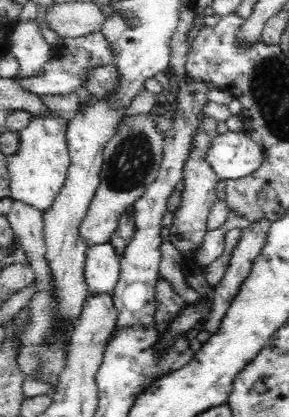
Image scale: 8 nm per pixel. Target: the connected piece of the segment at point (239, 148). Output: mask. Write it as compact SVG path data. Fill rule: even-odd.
M243 130L227 131L214 137L204 159L219 179L241 179L262 164L263 146L254 142Z

